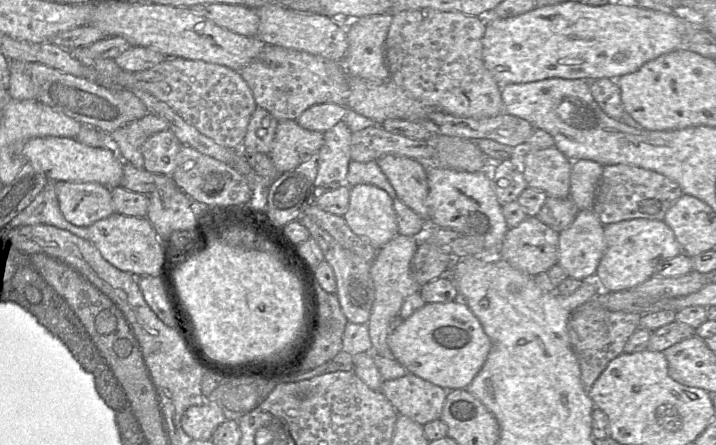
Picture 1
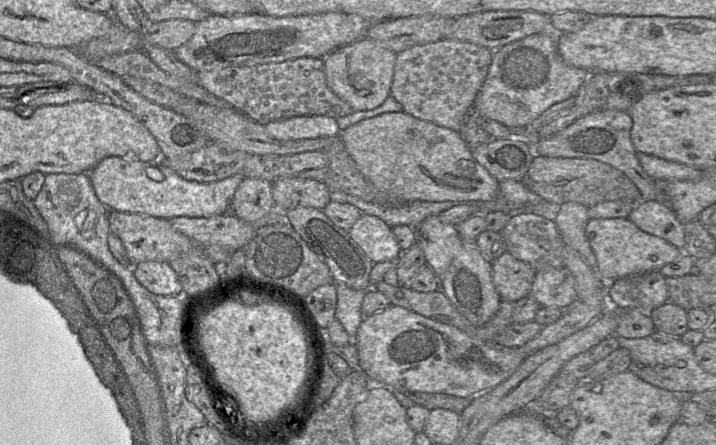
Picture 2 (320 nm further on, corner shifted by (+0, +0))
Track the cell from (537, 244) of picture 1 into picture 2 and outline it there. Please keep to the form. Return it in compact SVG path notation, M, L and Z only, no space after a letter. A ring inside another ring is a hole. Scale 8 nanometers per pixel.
M508 251L492 262L492 281L501 300L517 302L530 295L536 271Z

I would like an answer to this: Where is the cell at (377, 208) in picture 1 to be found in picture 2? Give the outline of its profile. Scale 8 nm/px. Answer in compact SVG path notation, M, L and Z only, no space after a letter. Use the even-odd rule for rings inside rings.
M362 214L348 232L373 263L397 259L402 252L392 228L378 217Z

